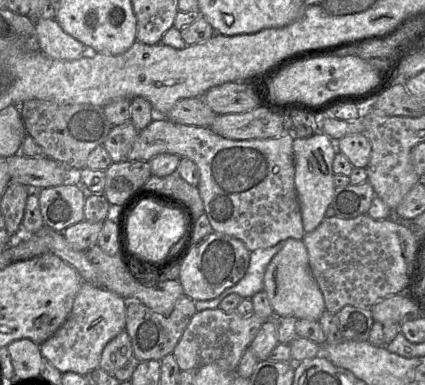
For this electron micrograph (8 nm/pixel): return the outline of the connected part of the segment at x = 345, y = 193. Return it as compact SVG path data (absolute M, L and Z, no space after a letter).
M367 181L359 185L348 184L335 188L330 206L336 216L351 219L366 214L374 197L375 192Z

